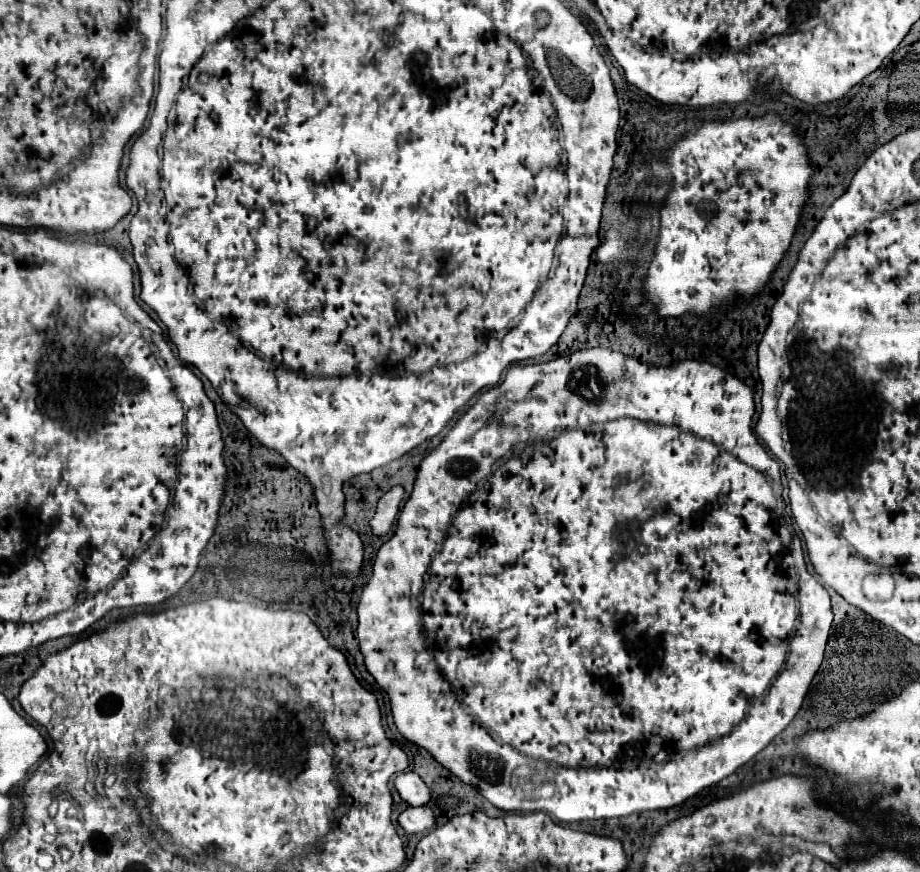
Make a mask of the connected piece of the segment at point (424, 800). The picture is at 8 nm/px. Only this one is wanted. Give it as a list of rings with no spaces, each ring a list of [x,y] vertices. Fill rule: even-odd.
[[[407,771],[407,773],[401,773],[397,779],[395,779],[395,787],[401,795],[403,801],[407,801],[409,805],[417,807],[417,805],[427,805],[429,799],[431,799],[431,791],[429,787],[423,783],[423,779],[413,773],[413,771]]]

